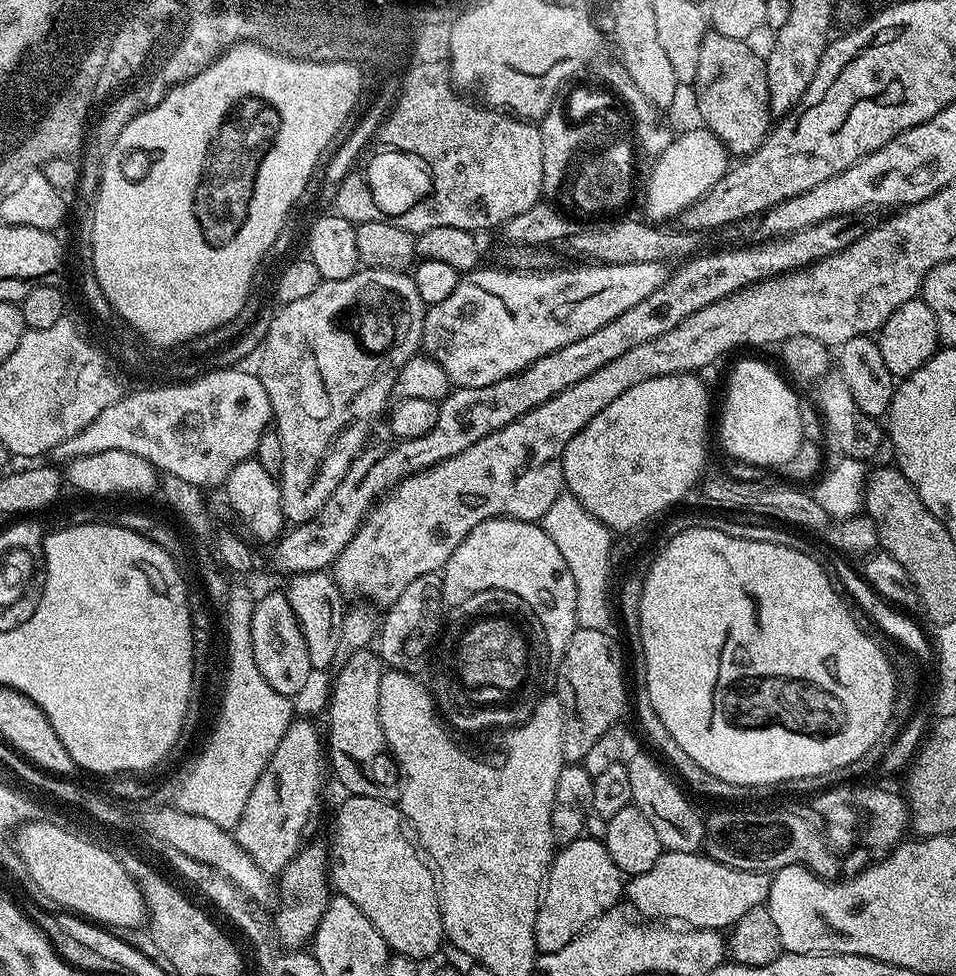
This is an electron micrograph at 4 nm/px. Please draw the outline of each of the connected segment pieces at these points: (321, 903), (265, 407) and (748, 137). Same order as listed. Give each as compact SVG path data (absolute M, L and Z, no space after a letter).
M305 843L300 851L280 873L278 873L278 900L280 896L280 905L276 908L276 926L274 922L275 939L281 940L288 950L300 950L311 941L312 935L316 933L318 922L326 910L330 899L330 877L328 874L328 849L322 843L308 844Z
M240 366L217 368L216 371L207 371L187 382L168 383L164 386L164 391L160 393L139 395L135 390L129 391L127 394L121 395L120 399L115 400L110 406L106 406L106 410L102 410L102 414L98 414L98 418L94 418L94 422L90 422L90 426L78 430L78 434L74 434L74 438L66 438L66 442L58 442L58 446L52 448L51 459L67 462L90 454L102 454L102 450L126 450L130 454L138 454L138 458L146 458L146 462L153 464L161 473L169 472L177 478L182 478L185 482L193 483L198 489L208 490L215 484L216 487L223 485L230 470L234 470L234 466L238 466L238 462L255 457L258 438L262 438L262 434L269 431L270 425L273 423L272 407L270 406L270 398L266 394L266 386L262 386L260 377L255 371L243 372L242 369L244 368Z
M709 31L702 50L698 50L696 108L704 119L703 127L713 132L736 158L757 152L774 120L768 105L770 90L766 86L765 57L761 53L759 56L750 45L748 40L726 38L726 34Z

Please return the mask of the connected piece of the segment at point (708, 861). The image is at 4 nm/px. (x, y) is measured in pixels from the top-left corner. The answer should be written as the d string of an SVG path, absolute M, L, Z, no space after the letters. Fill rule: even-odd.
M665 850L646 874L638 874L627 881L626 900L644 915L641 917L652 922L672 921L688 928L728 930L742 914L767 901L769 883L770 876L766 872L738 870L700 852Z

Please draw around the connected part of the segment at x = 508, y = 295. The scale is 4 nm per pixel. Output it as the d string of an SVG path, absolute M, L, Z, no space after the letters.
M658 262L633 264L589 263L584 268L564 268L561 272L503 272L500 268L477 267L461 275L454 294L437 304L427 305L422 326L420 347L423 355L434 358L446 370L449 385L456 388L494 386L502 378L529 368L538 358L602 330L606 322L626 314L644 298L650 298L658 286L668 279L670 272Z

